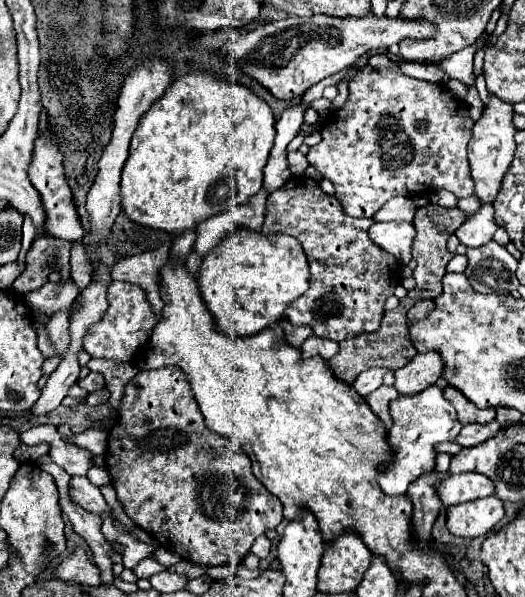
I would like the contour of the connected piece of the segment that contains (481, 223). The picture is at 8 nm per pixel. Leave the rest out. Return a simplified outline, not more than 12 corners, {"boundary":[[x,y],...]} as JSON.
{"boundary":[[493,204],[469,216],[455,232],[465,246],[487,244],[497,230]]}

